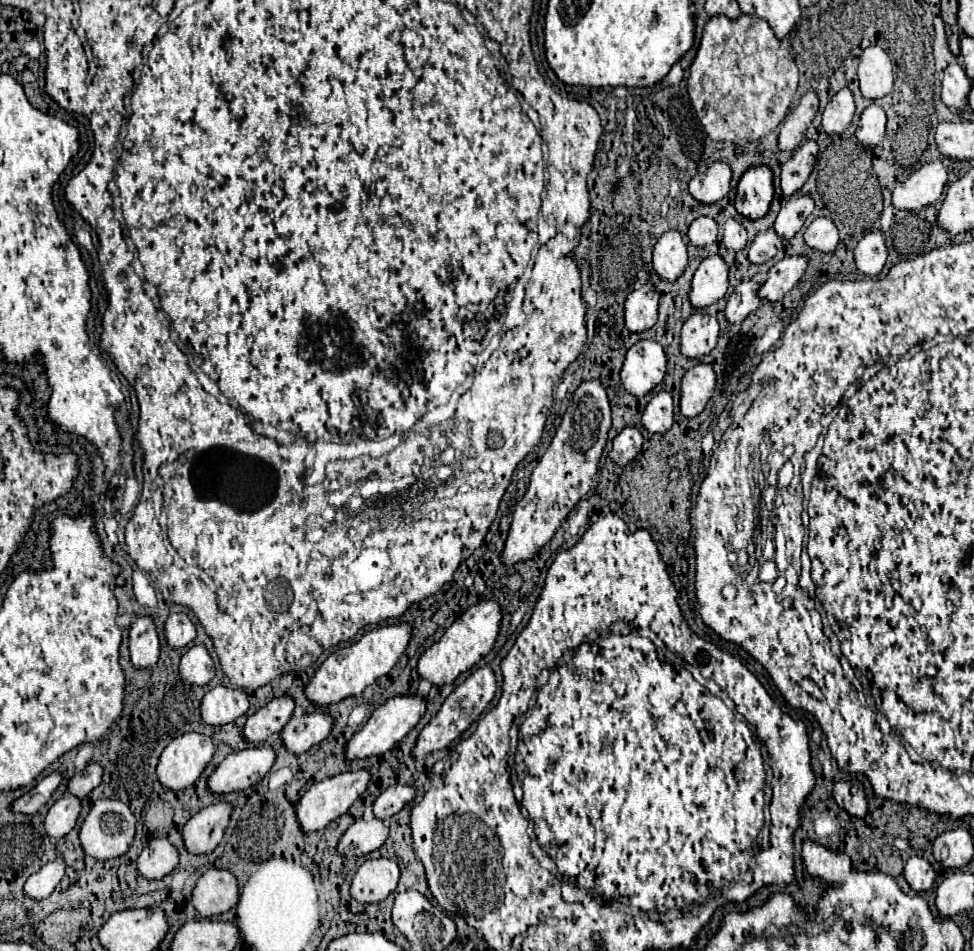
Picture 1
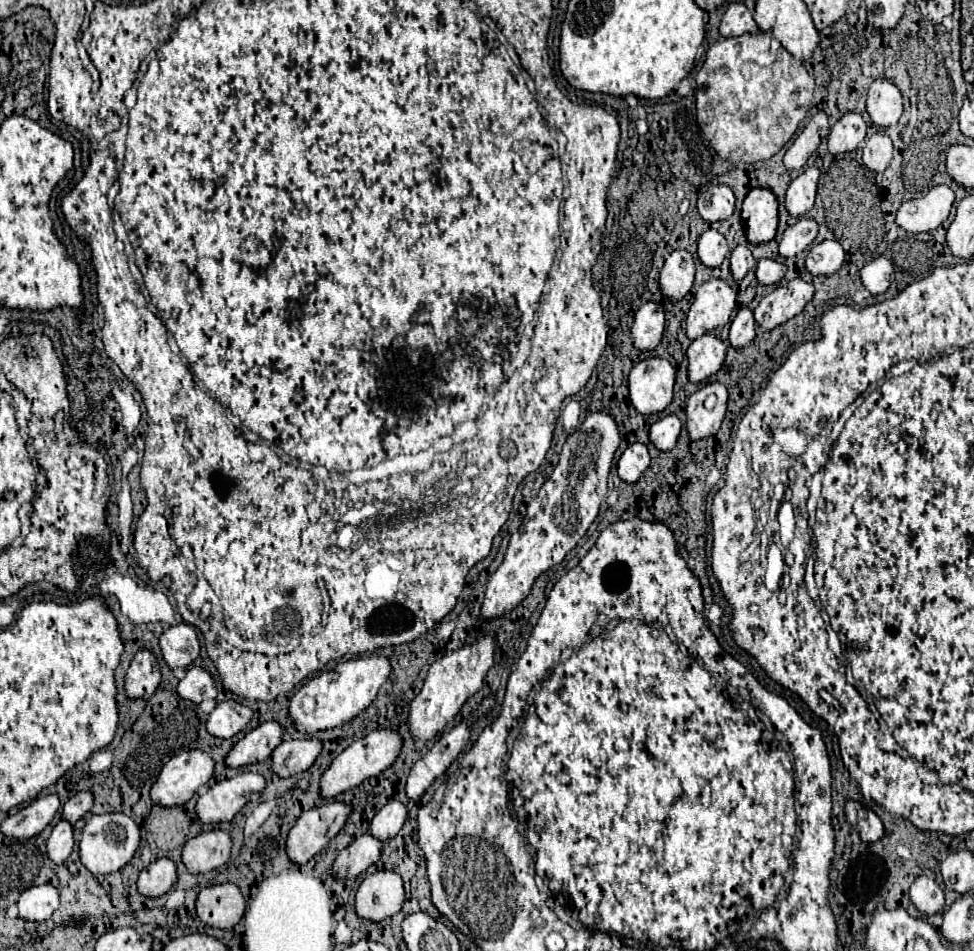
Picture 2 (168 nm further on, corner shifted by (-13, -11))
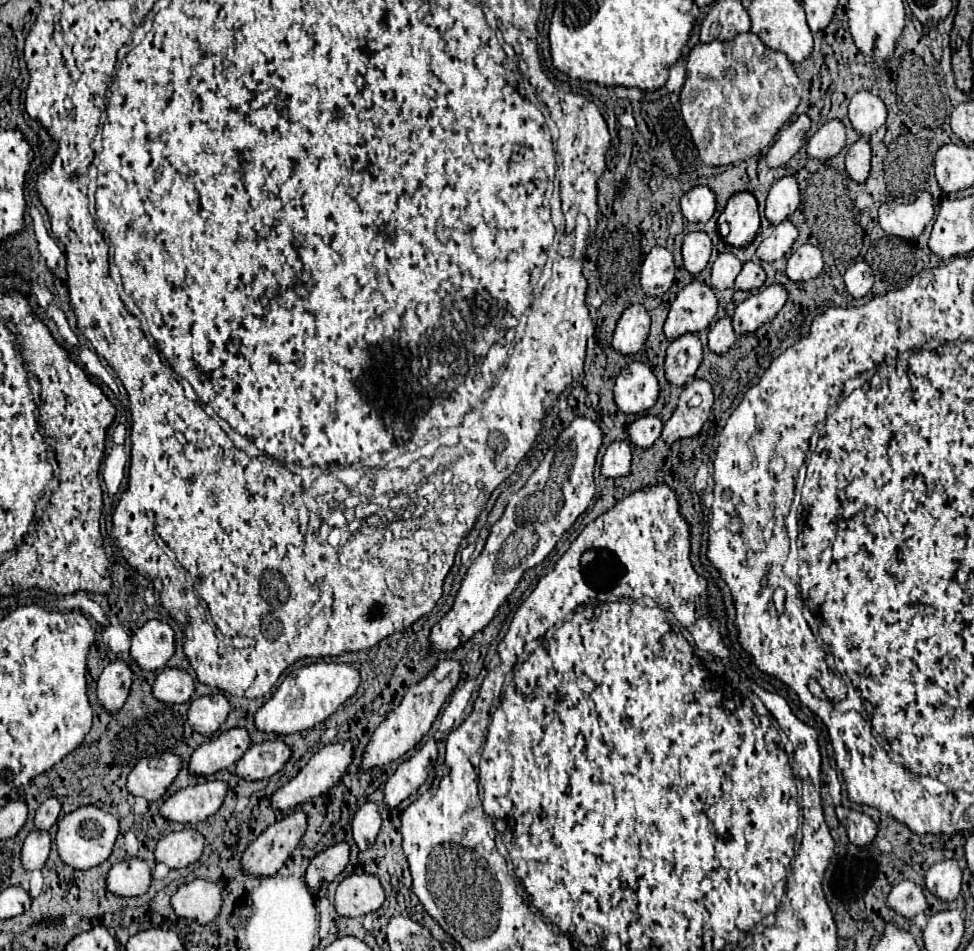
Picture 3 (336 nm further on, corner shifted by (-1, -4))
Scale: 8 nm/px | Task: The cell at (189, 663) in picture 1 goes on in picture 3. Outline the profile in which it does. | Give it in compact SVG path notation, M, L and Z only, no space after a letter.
M165 667L153 683L153 697L163 703L185 703L191 699L193 691L195 685L191 675L175 667Z

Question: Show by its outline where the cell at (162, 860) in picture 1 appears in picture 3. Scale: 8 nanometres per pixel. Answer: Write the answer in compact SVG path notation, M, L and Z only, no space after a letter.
M129 859L115 863L107 877L105 885L117 897L137 897L149 889L151 869L143 859Z

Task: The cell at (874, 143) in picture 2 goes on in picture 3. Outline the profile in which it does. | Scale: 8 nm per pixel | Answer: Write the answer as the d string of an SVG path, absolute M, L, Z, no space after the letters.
M859 139L847 151L845 159L847 175L857 183L865 183L869 175L869 161L871 161L871 145L865 139Z

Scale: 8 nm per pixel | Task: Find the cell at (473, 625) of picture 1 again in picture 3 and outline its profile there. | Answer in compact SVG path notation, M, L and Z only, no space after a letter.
M445 659L445 661L439 661L437 667L421 683L411 685L409 691L405 693L401 705L373 731L373 735L371 735L367 747L365 747L363 759L359 763L359 769L361 771L371 771L373 767L383 767L383 765L403 757L409 749L413 749L423 739L423 735L429 731L429 727L435 721L441 705L451 695L453 687L459 681L459 673L461 673L459 661Z

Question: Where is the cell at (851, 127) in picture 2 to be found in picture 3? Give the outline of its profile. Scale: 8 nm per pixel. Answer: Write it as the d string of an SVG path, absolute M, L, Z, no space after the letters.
M833 119L825 123L807 143L807 155L811 159L827 161L835 157L845 147L845 127L841 121Z

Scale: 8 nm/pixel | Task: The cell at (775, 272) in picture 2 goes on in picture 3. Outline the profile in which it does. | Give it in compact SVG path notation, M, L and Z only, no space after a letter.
M749 261L749 263L743 265L741 273L737 275L737 279L735 279L735 289L753 291L753 289L759 289L763 283L765 283L765 271L763 271L763 267Z

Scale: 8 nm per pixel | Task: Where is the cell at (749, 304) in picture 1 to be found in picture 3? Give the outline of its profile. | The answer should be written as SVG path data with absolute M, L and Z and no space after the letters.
M723 317L719 319L715 325L711 325L709 329L709 349L717 355L725 353L733 343L735 343L737 335L731 327L731 319L729 317Z

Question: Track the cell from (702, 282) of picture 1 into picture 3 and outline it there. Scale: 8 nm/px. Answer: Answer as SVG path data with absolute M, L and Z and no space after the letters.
M693 281L683 287L671 303L669 315L663 325L667 341L675 341L687 333L701 333L717 315L717 297L705 283Z

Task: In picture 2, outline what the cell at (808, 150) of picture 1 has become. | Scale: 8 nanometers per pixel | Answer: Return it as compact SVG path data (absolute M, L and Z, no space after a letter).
M809 166L803 174L799 174L787 188L785 208L791 216L803 216L813 208L815 194L819 184L819 168Z

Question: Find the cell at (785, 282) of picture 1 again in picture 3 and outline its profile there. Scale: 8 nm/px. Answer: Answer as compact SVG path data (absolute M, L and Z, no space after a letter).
M783 285L763 287L757 295L751 295L733 313L733 329L737 335L753 333L767 321L771 321L787 301L787 291Z

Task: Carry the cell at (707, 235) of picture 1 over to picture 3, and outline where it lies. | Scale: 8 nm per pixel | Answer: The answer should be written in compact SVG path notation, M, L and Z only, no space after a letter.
M693 231L683 241L683 265L691 275L701 273L707 267L711 255L711 239L705 231Z

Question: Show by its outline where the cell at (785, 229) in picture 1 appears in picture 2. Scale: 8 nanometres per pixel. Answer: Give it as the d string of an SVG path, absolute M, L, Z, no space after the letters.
M799 218L799 222L795 222L783 232L783 238L779 242L779 254L785 258L793 258L801 254L817 238L817 232L819 226L815 220Z

